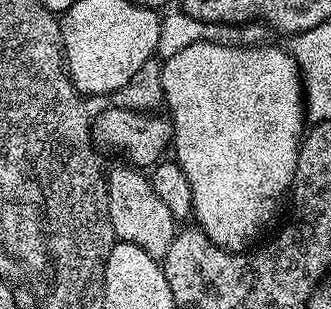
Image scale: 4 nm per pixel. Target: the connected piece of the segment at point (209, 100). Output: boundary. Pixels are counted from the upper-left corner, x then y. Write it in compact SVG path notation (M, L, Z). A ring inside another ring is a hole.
M205 40L205 41L202 41L202 42L195 42L195 43L194 43L194 44L190 44L190 45L189 45L189 46L187 46L187 47L186 47L186 48L182 48L182 52L174 52L174 56L170 56L170 57L169 57L169 58L166 58L166 59L163 59L163 62L162 62L162 92L163 92L163 93L164 93L164 106L165 106L165 107L166 107L166 110L169 110L169 112L168 112L168 111L167 111L167 113L168 113L168 114L169 114L169 115L170 115L170 121L171 121L171 123L172 123L172 133L173 133L173 145L174 145L174 151L175 151L175 150L176 150L176 154L174 154L174 160L175 160L175 161L176 161L176 163L178 163L178 164L179 164L179 165L180 165L180 167L181 167L181 168L182 168L182 172L186 172L186 180L190 180L190 192L194 192L194 204L193 204L193 205L192 205L192 212L193 212L193 215L194 215L194 222L195 222L195 225L196 225L196 226L197 226L197 227L199 227L199 229L201 229L201 230L203 230L203 231L204 231L204 235L206 235L206 237L207 237L207 238L208 238L208 239L209 239L209 240L210 240L210 241L212 241L212 242L213 242L213 243L214 243L214 244L215 244L215 245L216 245L216 246L220 246L220 247L221 247L221 248L223 248L223 249L224 249L224 250L231 250L231 251L233 251L233 252L248 252L248 251L251 251L251 250L252 250L252 249L253 249L253 247L255 247L255 246L256 246L256 245L257 245L257 243L259 243L259 242L256 242L256 241L258 241L258 240L259 240L259 238L260 238L260 237L262 237L262 236L263 236L263 234L264 234L264 233L266 233L266 232L267 232L267 230L268 230L268 229L270 229L270 228L271 228L271 226L272 226L272 221L274 221L274 220L275 220L275 218L276 218L276 217L278 217L278 216L279 216L279 214L280 214L280 209L282 209L282 208L283 208L283 206L284 206L284 209L285 209L285 206L286 206L286 199L287 199L287 198L288 198L288 197L289 197L289 194L290 194L290 191L291 191L291 189L292 189L292 181L293 181L293 180L294 180L294 176L295 176L295 175L296 175L296 165L297 165L297 164L298 164L298 152L299 152L299 151L300 151L300 144L301 144L301 141L302 141L302 139L303 139L303 137L304 137L304 135L305 135L305 133L306 133L306 125L305 125L305 126L304 126L304 122L305 122L305 123L306 123L306 99L305 99L305 96L304 96L304 84L303 84L303 81L302 81L302 79L301 79L301 76L300 76L300 65L298 65L298 64L297 64L297 62L296 62L296 60L295 60L295 58L293 58L293 57L292 57L292 55L291 55L291 53L289 53L289 51L288 51L288 50L287 50L287 49L284 49L284 50L279 50L279 48L278 48L278 47L276 47L276 46L223 46L223 44L222 44L222 43L220 43L220 42L216 42L216 41L217 41L217 40Z

